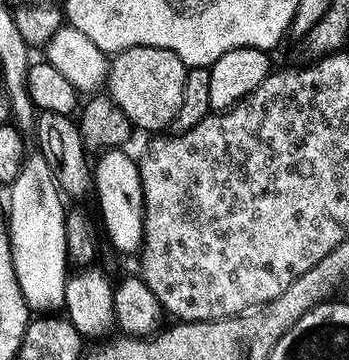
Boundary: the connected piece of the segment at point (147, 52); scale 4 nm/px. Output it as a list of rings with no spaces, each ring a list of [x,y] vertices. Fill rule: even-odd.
[[[135,46],[134,48],[130,48],[129,50],[122,50],[119,54],[115,55],[111,62],[109,63],[109,70],[107,74],[106,81],[106,90],[110,97],[115,101],[119,108],[122,108],[122,112],[124,113],[125,119],[129,123],[132,122],[137,126],[140,130],[156,130],[152,132],[160,132],[163,126],[171,127],[173,123],[175,123],[176,117],[178,116],[178,112],[182,108],[182,88],[186,88],[186,72],[188,71],[188,67],[185,66],[182,60],[178,60],[178,56],[174,56],[174,52],[170,52],[166,48],[154,48],[153,46]]]

